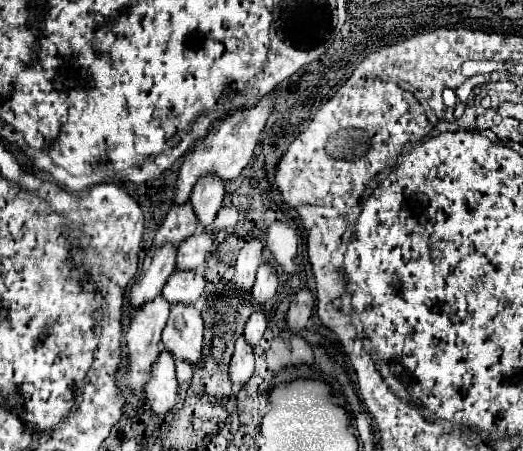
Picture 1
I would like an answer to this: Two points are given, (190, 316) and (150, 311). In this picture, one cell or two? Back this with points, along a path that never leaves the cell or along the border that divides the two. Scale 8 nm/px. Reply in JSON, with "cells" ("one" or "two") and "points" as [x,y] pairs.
{"cells":"two","points":[[162,347],[163,328],[165,327],[167,320],[169,319],[170,309],[172,305]]}

